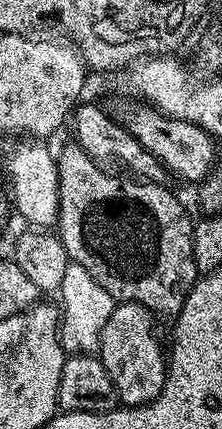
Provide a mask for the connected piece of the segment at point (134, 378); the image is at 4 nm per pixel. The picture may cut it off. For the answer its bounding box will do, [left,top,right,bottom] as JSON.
[97,301,167,406]

